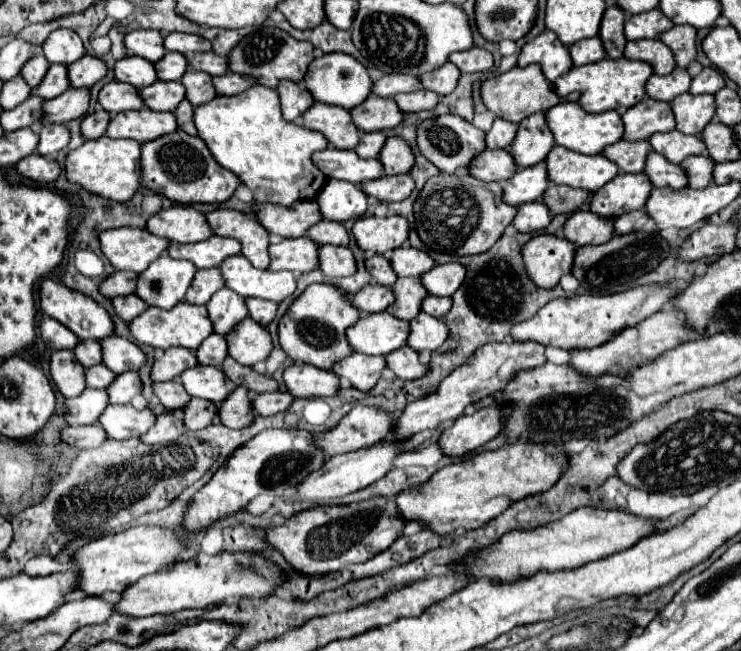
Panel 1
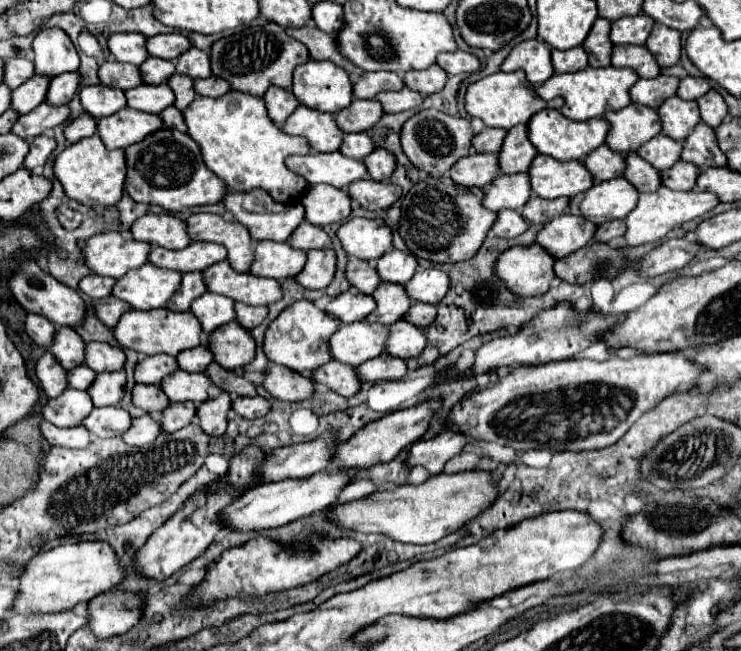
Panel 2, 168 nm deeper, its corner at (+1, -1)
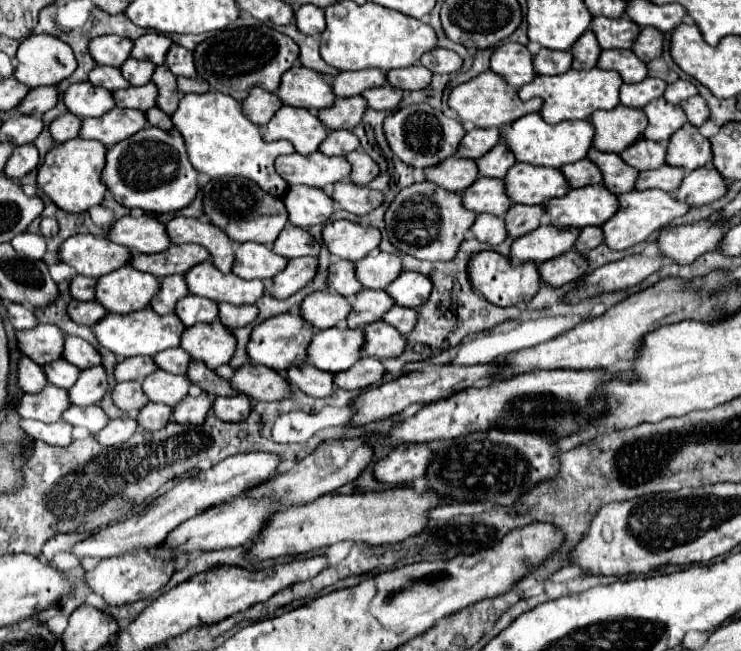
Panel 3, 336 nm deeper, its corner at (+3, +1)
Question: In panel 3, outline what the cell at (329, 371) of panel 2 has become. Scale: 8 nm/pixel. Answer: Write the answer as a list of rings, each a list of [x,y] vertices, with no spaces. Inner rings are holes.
[[[298,363],[296,367],[290,367],[286,377],[294,387],[302,389],[310,397],[328,397],[336,389],[334,375],[330,371],[320,371],[310,363]]]

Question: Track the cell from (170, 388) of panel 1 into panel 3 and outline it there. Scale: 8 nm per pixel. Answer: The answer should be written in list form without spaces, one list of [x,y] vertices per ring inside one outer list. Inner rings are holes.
[[[126,381],[118,383],[112,391],[112,399],[116,407],[120,407],[126,415],[137,415],[142,407],[148,403],[148,397],[144,395],[140,381]]]

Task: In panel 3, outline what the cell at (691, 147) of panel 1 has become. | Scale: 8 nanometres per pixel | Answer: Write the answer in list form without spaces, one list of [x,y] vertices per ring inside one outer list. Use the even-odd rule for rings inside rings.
[[[642,139],[642,141],[634,143],[632,147],[624,149],[620,153],[620,157],[638,171],[656,169],[656,167],[666,165],[666,145],[660,141]]]

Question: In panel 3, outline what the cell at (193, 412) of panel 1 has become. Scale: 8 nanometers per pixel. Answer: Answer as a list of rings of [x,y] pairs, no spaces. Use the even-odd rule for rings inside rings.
[[[148,403],[148,405],[140,411],[138,419],[140,419],[140,425],[142,425],[144,429],[156,431],[156,429],[162,429],[162,427],[166,427],[166,425],[170,423],[172,411],[174,411],[174,409],[168,407],[168,405],[164,405],[164,403]]]

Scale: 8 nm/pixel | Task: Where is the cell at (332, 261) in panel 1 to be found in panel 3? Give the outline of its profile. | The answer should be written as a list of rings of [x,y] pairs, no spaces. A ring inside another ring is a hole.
[[[296,257],[288,261],[288,267],[276,275],[276,283],[270,289],[270,295],[276,295],[278,299],[286,299],[306,287],[318,271],[318,259],[316,257]]]

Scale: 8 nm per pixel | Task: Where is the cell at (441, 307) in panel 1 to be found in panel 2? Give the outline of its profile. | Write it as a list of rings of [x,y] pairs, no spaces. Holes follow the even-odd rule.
[[[414,303],[402,319],[404,319],[404,321],[408,321],[408,323],[412,323],[412,325],[416,325],[416,327],[426,329],[426,327],[434,321],[434,315],[436,315],[436,305],[428,305],[428,303]]]

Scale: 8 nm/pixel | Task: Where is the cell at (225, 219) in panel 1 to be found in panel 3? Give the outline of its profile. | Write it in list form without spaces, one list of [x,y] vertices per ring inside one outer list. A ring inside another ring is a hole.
[[[174,217],[168,225],[168,235],[174,245],[182,243],[198,243],[210,251],[210,261],[222,271],[230,273],[234,263],[234,241],[228,235],[212,225],[206,219],[192,219],[192,217]]]

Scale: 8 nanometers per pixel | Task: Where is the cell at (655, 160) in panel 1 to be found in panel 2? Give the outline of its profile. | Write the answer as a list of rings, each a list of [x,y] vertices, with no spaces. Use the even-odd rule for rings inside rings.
[[[628,151],[624,155],[626,159],[626,169],[624,169],[624,177],[626,181],[630,181],[640,193],[644,191],[654,191],[660,187],[660,173],[656,169],[652,169],[650,163],[646,163],[644,159],[636,157],[634,151]]]

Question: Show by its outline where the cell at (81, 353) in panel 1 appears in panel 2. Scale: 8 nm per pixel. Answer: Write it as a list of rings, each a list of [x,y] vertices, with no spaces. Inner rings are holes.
[[[58,329],[54,341],[50,345],[50,353],[64,369],[74,369],[76,365],[84,363],[84,347],[86,343],[74,329]]]

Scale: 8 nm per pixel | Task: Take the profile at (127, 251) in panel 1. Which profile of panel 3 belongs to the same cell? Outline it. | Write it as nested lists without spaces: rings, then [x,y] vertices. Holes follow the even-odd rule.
[[[74,235],[62,243],[60,259],[72,265],[80,275],[98,279],[120,265],[126,265],[130,261],[130,249],[110,241],[108,237]]]

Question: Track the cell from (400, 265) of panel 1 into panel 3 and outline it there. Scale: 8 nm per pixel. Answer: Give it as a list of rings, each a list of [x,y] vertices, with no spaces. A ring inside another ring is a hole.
[[[396,253],[368,255],[356,263],[356,277],[366,289],[386,289],[402,273],[402,259]]]

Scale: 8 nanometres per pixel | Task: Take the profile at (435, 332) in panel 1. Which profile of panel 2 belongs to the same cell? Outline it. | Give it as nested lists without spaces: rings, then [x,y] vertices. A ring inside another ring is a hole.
[[[396,321],[390,325],[390,337],[386,339],[386,353],[400,359],[418,357],[426,347],[426,335],[420,327],[408,321]]]

